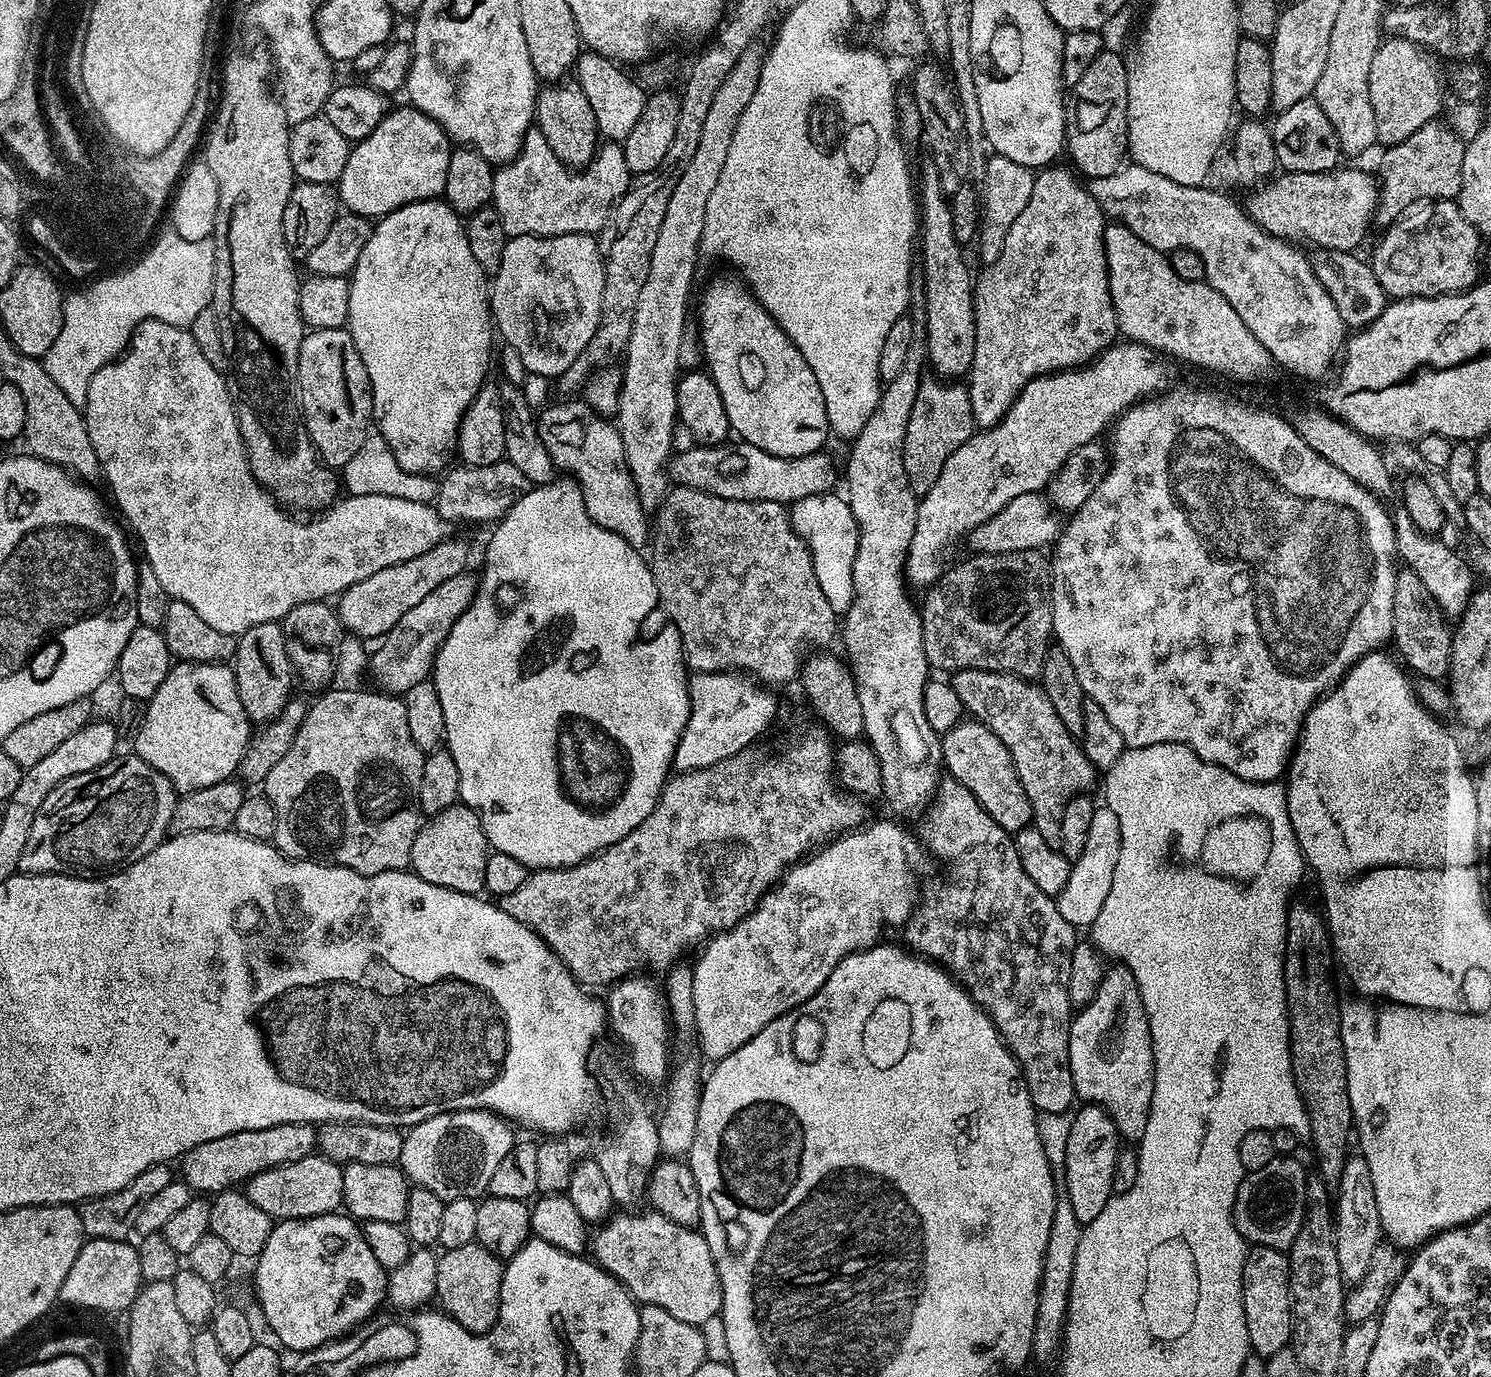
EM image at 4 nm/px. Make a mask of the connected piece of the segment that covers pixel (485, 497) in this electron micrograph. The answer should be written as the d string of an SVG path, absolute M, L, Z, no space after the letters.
M507 459L500 460L497 464L490 466L459 467L452 469L449 467L439 477L436 486L434 501L436 513L449 522L457 522L456 520L499 521L501 516L505 516L511 510L516 499L524 495L530 487L530 481L516 466L508 463Z

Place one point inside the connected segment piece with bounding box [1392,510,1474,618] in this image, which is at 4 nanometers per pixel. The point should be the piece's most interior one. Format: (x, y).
(1443, 572)

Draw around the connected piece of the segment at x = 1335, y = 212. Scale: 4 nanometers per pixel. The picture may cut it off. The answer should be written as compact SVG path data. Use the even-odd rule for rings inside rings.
M1341 167L1339 170L1333 170L1331 172L1284 172L1283 174L1277 175L1275 178L1269 179L1263 186L1257 187L1255 191L1253 191L1257 192L1249 198L1248 204L1246 203L1246 211L1259 228L1263 228L1265 232L1269 232L1271 236L1277 236L1280 240L1287 240L1289 242L1309 240L1310 243L1317 244L1317 246L1320 247L1320 250L1327 250L1328 252L1355 253L1357 251L1356 247L1360 244L1360 240L1364 239L1368 232L1368 226L1371 220L1374 220L1374 215L1377 211L1376 200L1378 198L1378 192L1375 186L1366 179L1366 176L1362 171L1354 168L1343 168L1344 167Z

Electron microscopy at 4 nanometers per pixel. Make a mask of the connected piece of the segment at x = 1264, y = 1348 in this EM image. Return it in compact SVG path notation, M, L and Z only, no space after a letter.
M1252 1246L1244 1253L1246 1334L1255 1355L1267 1358L1292 1343L1291 1276L1287 1255L1279 1248Z

